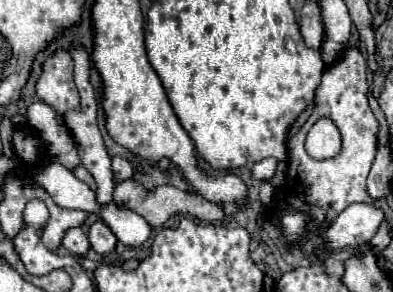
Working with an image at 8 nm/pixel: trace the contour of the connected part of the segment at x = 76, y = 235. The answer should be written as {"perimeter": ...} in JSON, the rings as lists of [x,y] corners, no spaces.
{"perimeter":[[[68,228],[64,238],[62,238],[62,246],[72,254],[72,256],[86,256],[90,244],[88,244],[88,236],[80,230],[80,228]]]}

